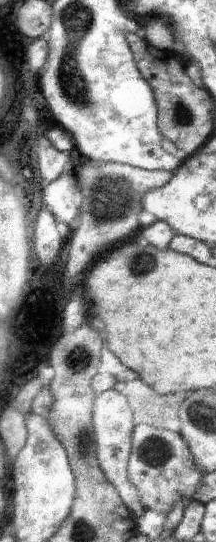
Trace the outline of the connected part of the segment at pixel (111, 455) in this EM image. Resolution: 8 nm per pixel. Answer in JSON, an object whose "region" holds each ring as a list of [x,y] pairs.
{"region":[[[106,391],[100,393],[94,401],[94,437],[96,458],[100,463],[100,468],[106,479],[114,485],[114,489],[118,491],[118,495],[122,499],[124,506],[136,517],[144,515],[146,507],[140,501],[140,493],[136,489],[136,485],[128,478],[127,466],[132,448],[132,431],[134,423],[132,423],[132,409],[130,403],[126,401],[126,397],[118,391]]]}

